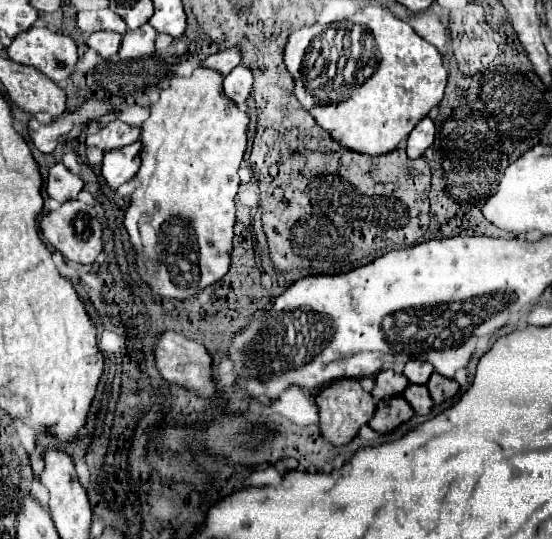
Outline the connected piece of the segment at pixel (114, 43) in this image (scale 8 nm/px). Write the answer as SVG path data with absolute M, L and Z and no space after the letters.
M94 32L88 38L88 46L96 50L102 58L110 58L120 50L120 40L122 40L122 34L116 34L116 32Z

